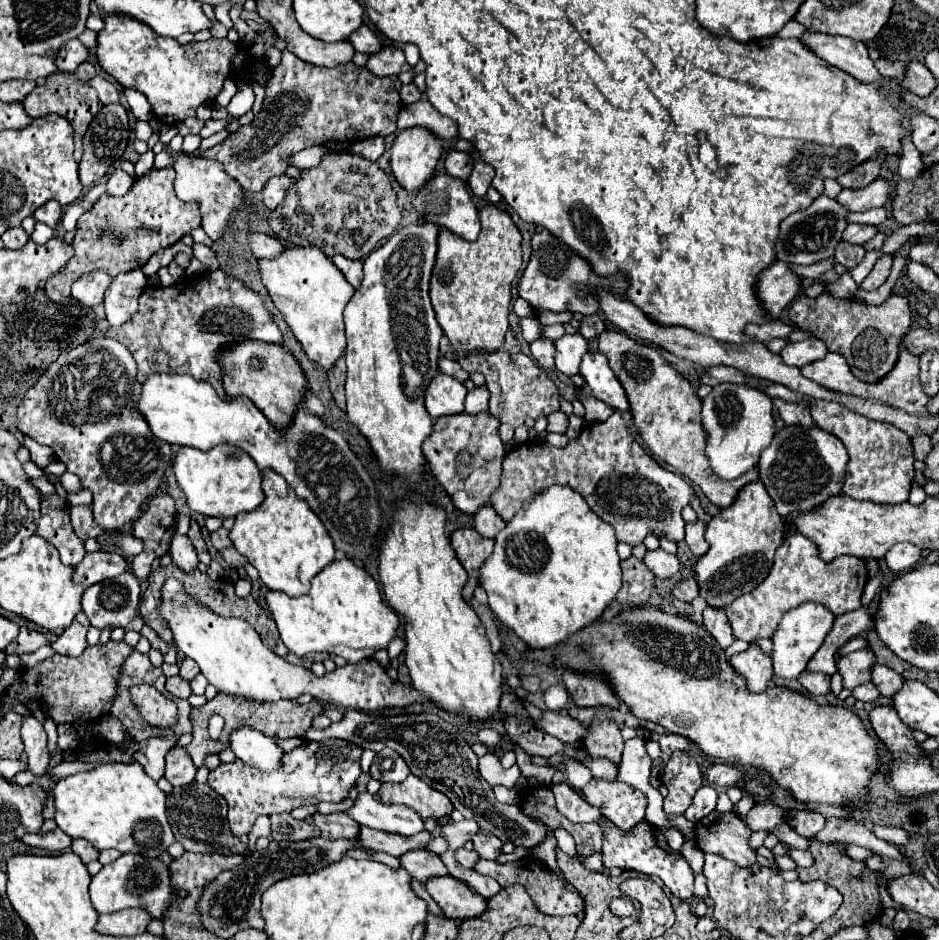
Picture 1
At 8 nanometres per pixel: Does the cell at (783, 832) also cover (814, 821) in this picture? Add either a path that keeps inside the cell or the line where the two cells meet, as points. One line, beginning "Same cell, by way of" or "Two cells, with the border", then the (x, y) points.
Two cells, with the border (787, 822), (791, 825), (791, 828), (794, 829), (796, 833), (798, 833), (798, 835), (801, 835), (802, 837), (806, 836), (806, 838), (810, 840)

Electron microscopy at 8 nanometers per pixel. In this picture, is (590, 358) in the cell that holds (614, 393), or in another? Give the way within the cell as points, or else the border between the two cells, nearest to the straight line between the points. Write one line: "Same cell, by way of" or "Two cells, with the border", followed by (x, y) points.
Same cell, by way of (592, 381)

